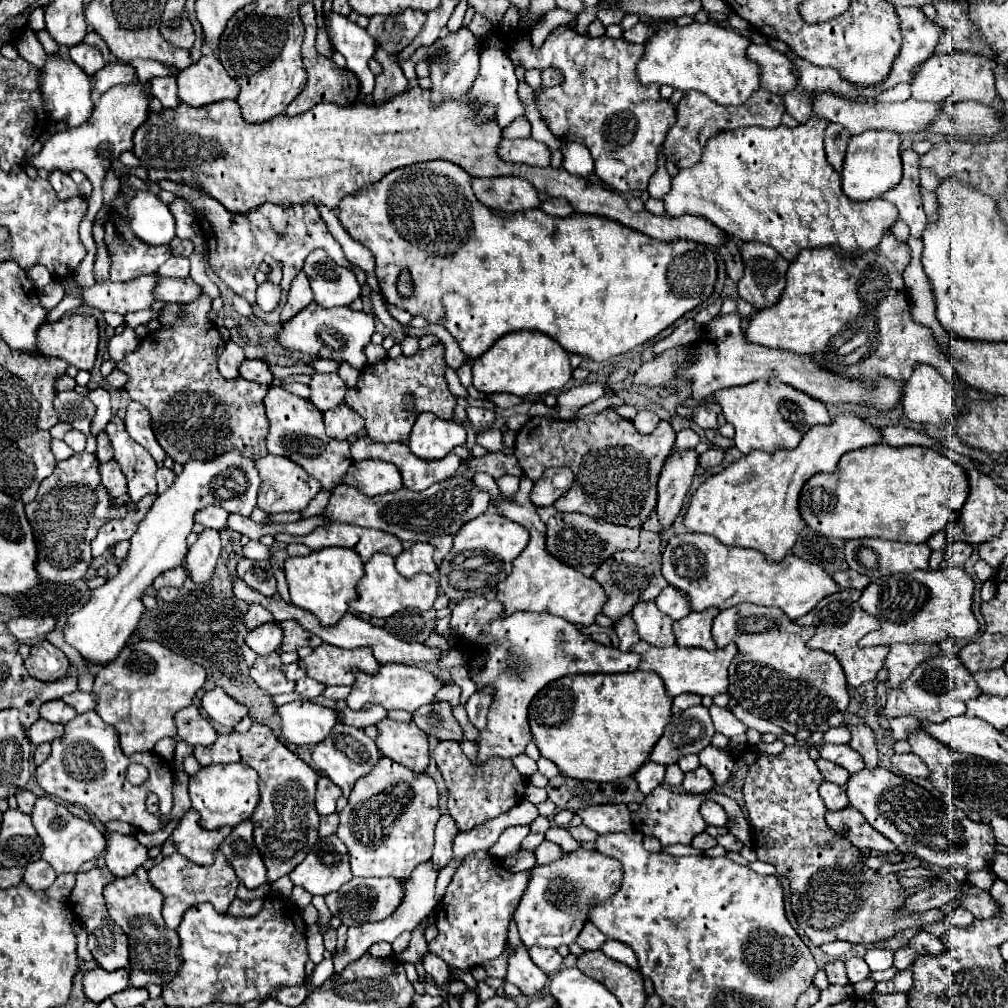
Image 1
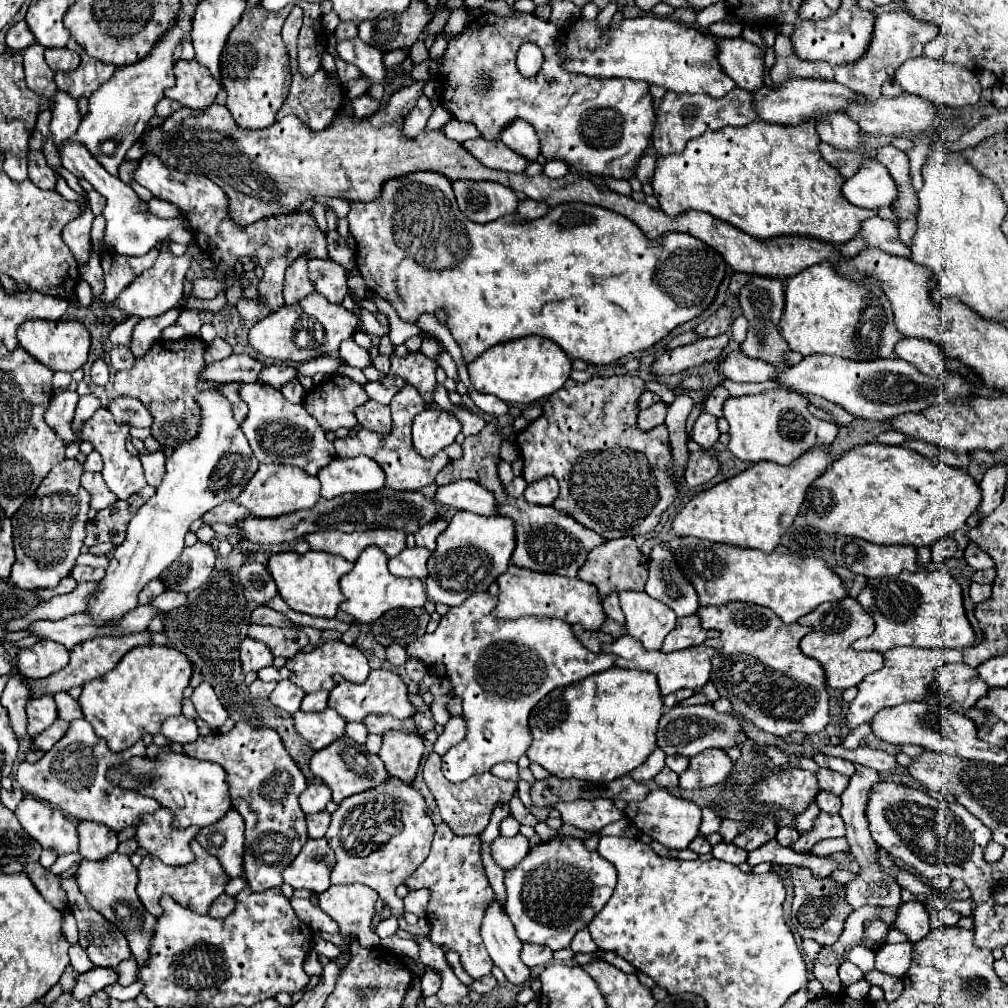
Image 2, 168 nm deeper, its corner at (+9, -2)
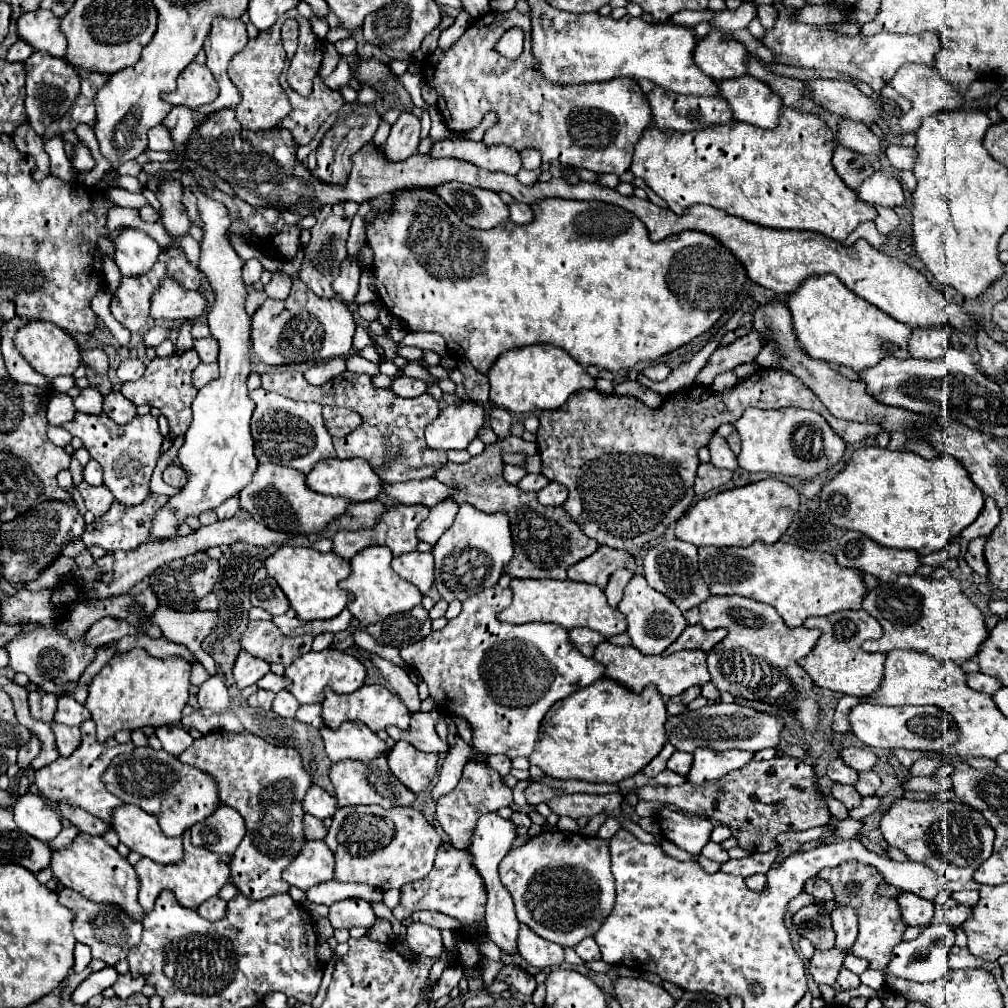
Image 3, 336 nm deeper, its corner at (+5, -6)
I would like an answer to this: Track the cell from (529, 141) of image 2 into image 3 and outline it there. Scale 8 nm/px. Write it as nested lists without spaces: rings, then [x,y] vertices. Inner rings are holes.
[[[523,150],[521,158],[525,170],[537,170],[541,166],[541,154],[537,154],[537,150]]]

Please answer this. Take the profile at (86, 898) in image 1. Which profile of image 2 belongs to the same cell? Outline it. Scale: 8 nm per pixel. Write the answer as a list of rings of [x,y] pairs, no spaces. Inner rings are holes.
[[[69,876],[69,878],[63,878],[61,880],[61,886],[63,890],[67,892],[67,906],[71,910],[71,914],[75,916],[77,920],[77,926],[79,926],[79,944],[83,946],[83,950],[87,952],[89,960],[95,964],[95,966],[103,966],[103,968],[117,968],[119,962],[131,958],[131,950],[127,946],[127,940],[125,936],[121,934],[121,930],[117,930],[117,926],[113,926],[111,922],[105,922],[105,918],[95,910],[91,908],[91,904],[85,900],[85,896],[81,894],[79,886],[77,886],[77,880],[75,876]]]

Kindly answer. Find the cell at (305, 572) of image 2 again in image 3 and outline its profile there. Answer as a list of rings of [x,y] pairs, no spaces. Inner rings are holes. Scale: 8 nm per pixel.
[[[281,546],[273,556],[265,560],[265,568],[271,578],[279,584],[285,596],[291,602],[291,608],[297,616],[305,622],[309,620],[327,620],[339,616],[345,606],[349,604],[351,596],[341,590],[337,584],[351,574],[351,566],[341,556],[329,552],[317,552],[313,548],[295,548],[295,546]]]

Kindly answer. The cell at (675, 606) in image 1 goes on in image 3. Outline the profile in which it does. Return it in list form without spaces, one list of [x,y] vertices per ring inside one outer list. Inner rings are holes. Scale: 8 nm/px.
[[[665,540],[657,546],[653,546],[647,556],[643,558],[643,570],[645,570],[645,580],[649,582],[651,588],[657,592],[665,594],[671,598],[683,612],[697,606],[699,602],[705,602],[705,598],[711,596],[709,586],[699,574],[699,558],[697,558],[697,546],[683,542],[683,540]]]

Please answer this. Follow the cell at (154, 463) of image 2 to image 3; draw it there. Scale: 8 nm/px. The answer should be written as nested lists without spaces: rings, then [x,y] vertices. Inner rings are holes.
[[[171,464],[171,466],[165,468],[165,472],[163,472],[163,480],[165,480],[167,484],[171,484],[171,486],[181,488],[181,486],[187,484],[187,474],[185,474],[177,464]]]

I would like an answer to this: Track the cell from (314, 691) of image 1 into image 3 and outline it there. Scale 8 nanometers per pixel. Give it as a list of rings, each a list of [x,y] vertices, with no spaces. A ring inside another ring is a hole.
[[[283,690],[283,692],[279,692],[277,696],[275,696],[275,700],[273,700],[273,712],[275,714],[279,714],[281,718],[293,718],[295,716],[295,712],[299,710],[299,702],[297,702],[297,698],[293,698],[293,694],[289,694],[287,690]]]

